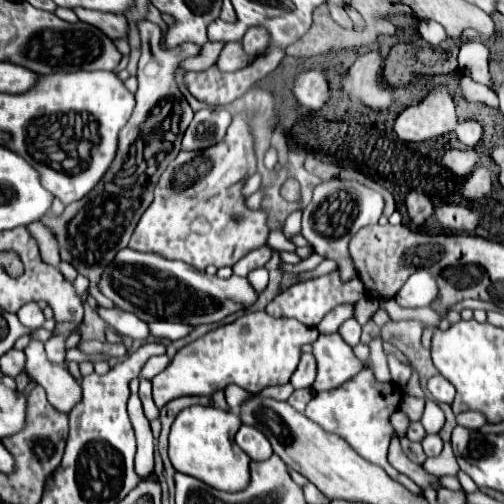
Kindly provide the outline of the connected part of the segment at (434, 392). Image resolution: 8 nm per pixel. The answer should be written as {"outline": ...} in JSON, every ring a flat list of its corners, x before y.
{"outline":[[432,376,430,380,428,380,428,396,432,398,432,400,436,400,436,402,452,402,454,400,454,394,456,394,456,390,454,390,454,386,452,384,448,384,448,380,444,378,444,376]]}

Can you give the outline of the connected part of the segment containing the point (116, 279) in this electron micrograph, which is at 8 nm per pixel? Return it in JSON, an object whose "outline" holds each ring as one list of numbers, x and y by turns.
{"outline":[[130,248,120,250,114,260,104,268,96,288,110,298,118,308,136,314,144,322,182,322,188,326,222,322,226,316,252,306,258,300,258,292,248,278,230,276,222,280,198,272,186,262,166,260,158,254,144,254]]}

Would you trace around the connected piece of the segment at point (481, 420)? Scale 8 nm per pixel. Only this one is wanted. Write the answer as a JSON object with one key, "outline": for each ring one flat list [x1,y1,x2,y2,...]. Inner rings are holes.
{"outline":[[470,410,470,412,464,412,464,414,458,414,456,416,456,422,460,426,466,426,466,428,480,428,486,424,486,416,482,412,476,412,476,410]]}

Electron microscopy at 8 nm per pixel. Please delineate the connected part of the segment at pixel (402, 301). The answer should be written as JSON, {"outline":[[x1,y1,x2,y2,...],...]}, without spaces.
{"outline":[[418,270,406,280,406,284,400,288,400,292,394,298,400,306,430,306,436,294,438,288,432,272]]}

